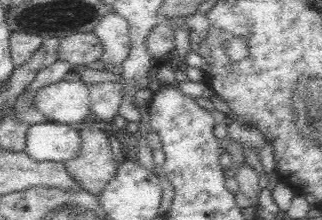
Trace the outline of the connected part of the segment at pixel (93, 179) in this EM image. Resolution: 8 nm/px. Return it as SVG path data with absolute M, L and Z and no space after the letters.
M95 128L79 130L80 153L65 162L68 174L80 184L79 188L99 195L117 173L118 162L114 160L108 141L108 131Z

